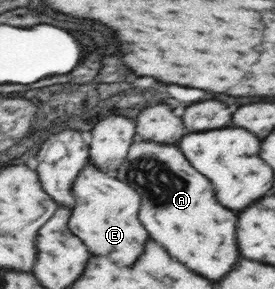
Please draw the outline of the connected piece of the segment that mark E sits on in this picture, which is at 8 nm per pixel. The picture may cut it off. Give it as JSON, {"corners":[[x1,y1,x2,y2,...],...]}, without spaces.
{"corners":[[94,164,88,168,88,172,84,172,84,180,80,180,80,188,76,188,76,192,80,192,80,208,74,206,71,210,72,232,76,232,76,236,84,236,84,244,88,244,96,256,108,256,110,260,116,260,116,264,132,266,148,242,148,232,138,220,138,192,128,184,108,176]]}

